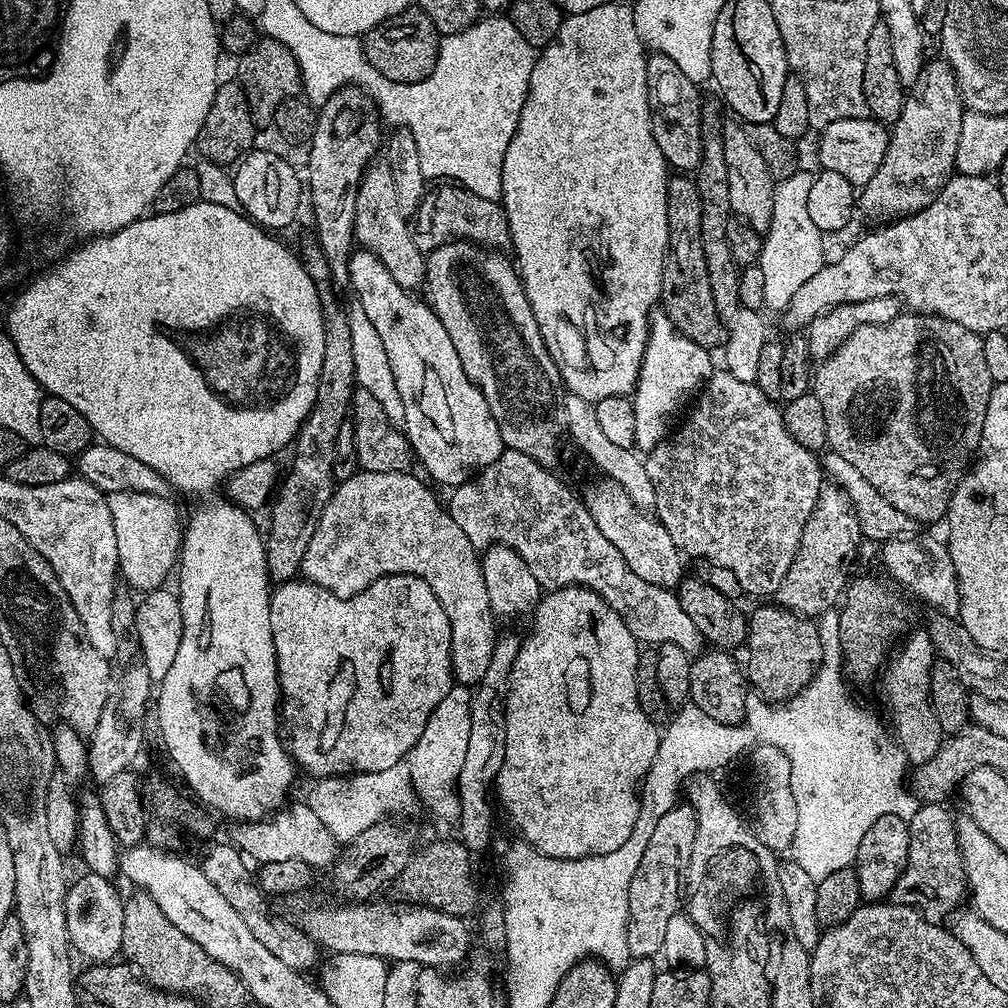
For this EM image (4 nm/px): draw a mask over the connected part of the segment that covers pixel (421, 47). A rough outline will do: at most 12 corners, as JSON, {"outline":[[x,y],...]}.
{"outline":[[409,6],[363,33],[380,76],[422,82],[440,31]]}

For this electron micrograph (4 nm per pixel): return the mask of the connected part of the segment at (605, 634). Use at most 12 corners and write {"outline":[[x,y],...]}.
{"outline":[[594,590],[521,639],[494,796],[549,856],[618,850],[661,729]]}

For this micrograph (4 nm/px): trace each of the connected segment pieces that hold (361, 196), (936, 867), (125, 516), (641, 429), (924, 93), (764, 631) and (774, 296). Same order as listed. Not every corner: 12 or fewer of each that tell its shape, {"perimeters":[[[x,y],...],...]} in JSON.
{"perimeters":[[[387,159],[368,165],[357,190],[355,243],[409,290],[426,256],[398,210]],[[943,803],[908,820],[906,866],[890,893],[926,919],[951,917],[968,879]],[[107,493],[119,575],[159,589],[178,564],[182,516],[167,496]],[[663,310],[648,321],[636,387],[637,449],[650,450],[714,371]],[[929,59],[858,208],[888,222],[956,172],[965,106]],[[775,602],[748,616],[748,683],[797,696],[824,663],[815,619]],[[811,171],[776,184],[758,285],[787,309],[826,263]]]}

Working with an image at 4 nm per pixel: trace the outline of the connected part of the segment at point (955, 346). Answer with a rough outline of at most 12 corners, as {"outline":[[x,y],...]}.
{"outline":[[862,326],[810,391],[827,447],[943,521],[980,451],[981,333]]}

